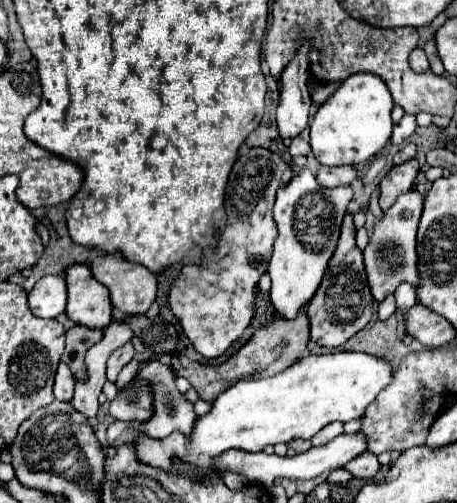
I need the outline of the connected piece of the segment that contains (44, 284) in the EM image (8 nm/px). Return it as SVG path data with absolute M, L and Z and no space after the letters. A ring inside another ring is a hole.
M46 275L28 293L30 311L42 319L56 319L66 309L66 281L62 275Z

